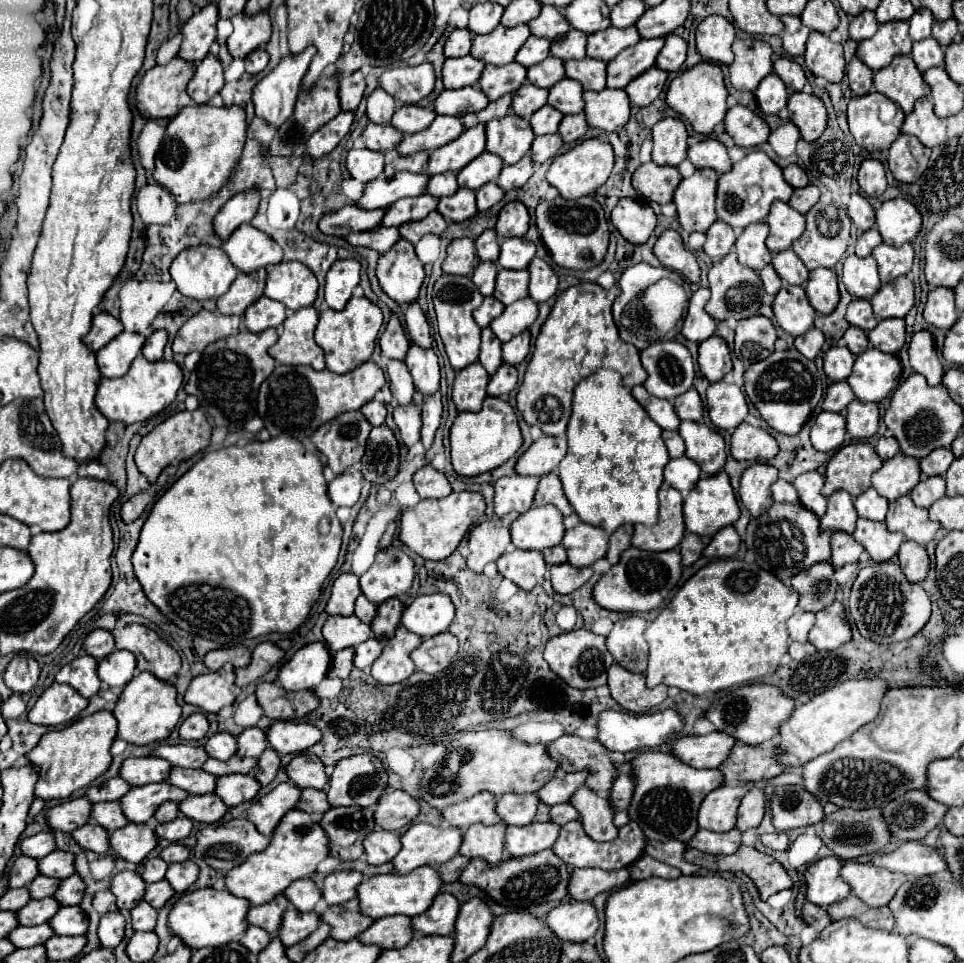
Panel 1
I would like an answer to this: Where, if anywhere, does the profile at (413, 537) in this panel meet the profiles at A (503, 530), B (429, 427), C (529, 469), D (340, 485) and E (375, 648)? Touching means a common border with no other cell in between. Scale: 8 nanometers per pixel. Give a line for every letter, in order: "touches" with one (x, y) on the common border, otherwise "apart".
A: touches (474, 525)
B: apart
C: apart
D: apart
E: apart

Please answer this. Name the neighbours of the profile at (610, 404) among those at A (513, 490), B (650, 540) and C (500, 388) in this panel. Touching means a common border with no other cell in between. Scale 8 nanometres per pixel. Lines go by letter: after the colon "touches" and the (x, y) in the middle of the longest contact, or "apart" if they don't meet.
A: apart
B: touches (658, 510)
C: apart

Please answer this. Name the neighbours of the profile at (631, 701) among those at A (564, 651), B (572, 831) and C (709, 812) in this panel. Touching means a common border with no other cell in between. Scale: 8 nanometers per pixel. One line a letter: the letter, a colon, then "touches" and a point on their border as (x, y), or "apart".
A: touches (607, 672)
B: apart
C: apart

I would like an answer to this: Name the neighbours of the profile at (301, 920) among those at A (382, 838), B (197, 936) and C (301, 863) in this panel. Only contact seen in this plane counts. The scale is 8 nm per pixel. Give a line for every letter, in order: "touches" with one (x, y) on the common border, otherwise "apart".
A: apart
B: apart
C: apart

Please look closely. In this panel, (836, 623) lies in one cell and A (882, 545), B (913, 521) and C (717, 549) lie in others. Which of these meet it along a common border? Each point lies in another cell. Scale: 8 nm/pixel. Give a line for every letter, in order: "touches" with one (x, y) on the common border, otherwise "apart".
A: apart
B: apart
C: apart

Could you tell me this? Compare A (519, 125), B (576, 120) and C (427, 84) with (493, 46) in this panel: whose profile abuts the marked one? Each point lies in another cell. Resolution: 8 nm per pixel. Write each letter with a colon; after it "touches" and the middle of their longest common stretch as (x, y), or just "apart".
A: apart
B: apart
C: apart

